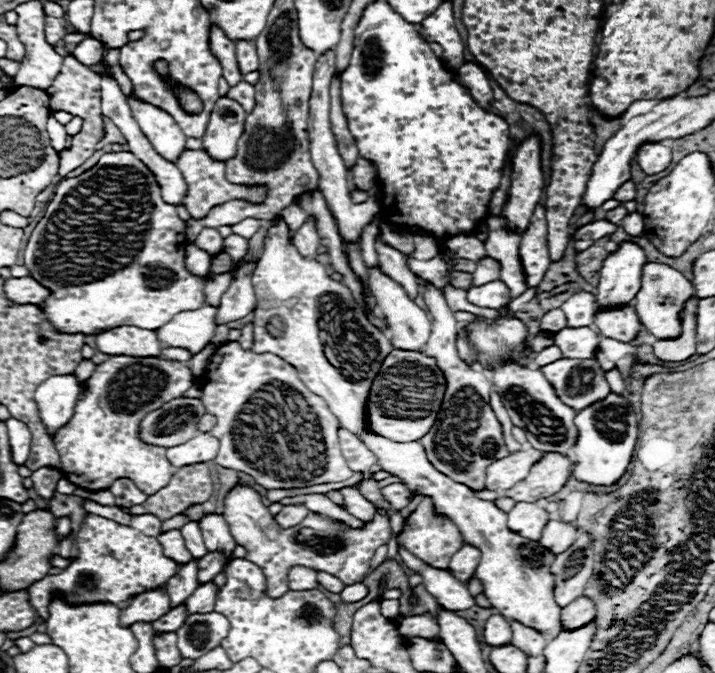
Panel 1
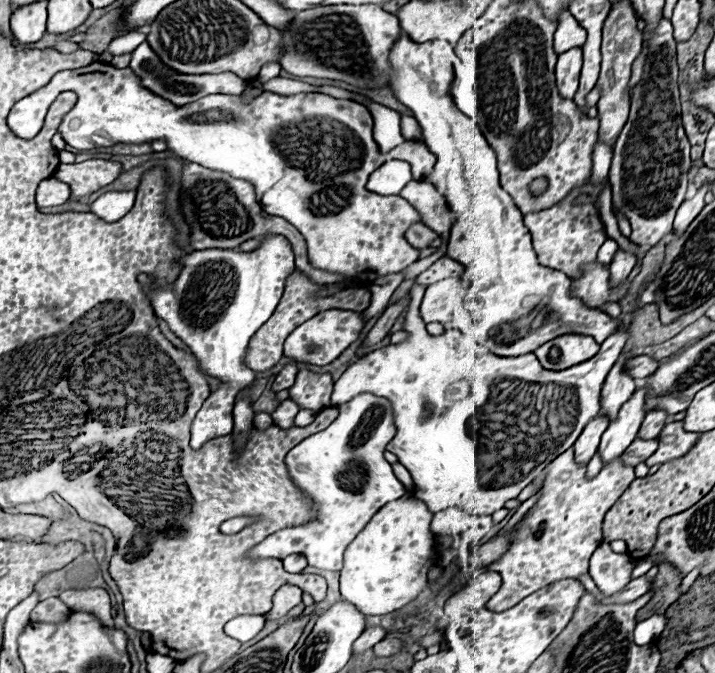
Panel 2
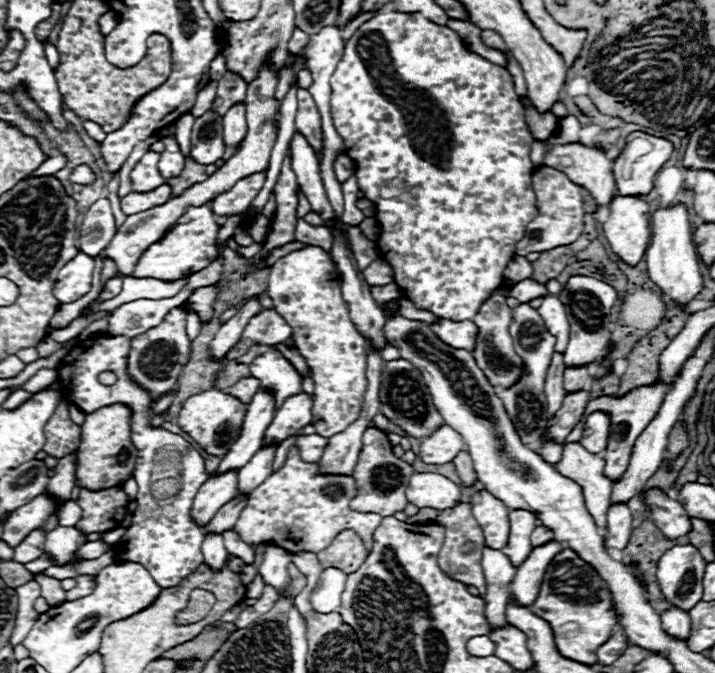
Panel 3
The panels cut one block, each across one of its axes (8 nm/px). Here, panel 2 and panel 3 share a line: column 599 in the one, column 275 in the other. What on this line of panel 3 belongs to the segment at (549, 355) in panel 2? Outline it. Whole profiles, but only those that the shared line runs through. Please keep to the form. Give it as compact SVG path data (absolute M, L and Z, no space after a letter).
M274 344L272 348L276 348L284 358L288 358L290 362L292 362L292 366L300 372L300 376L312 376L312 372L310 372L310 366L306 364L306 360L304 360L304 356L296 350L296 348L290 348L288 344Z

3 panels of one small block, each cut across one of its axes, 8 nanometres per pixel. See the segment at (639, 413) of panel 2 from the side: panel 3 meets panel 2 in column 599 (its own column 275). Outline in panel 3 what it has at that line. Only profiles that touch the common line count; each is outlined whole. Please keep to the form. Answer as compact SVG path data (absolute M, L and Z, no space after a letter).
M276 446L262 448L260 452L256 452L256 456L252 456L252 460L238 474L238 494L250 496L270 476L274 452L276 452Z

